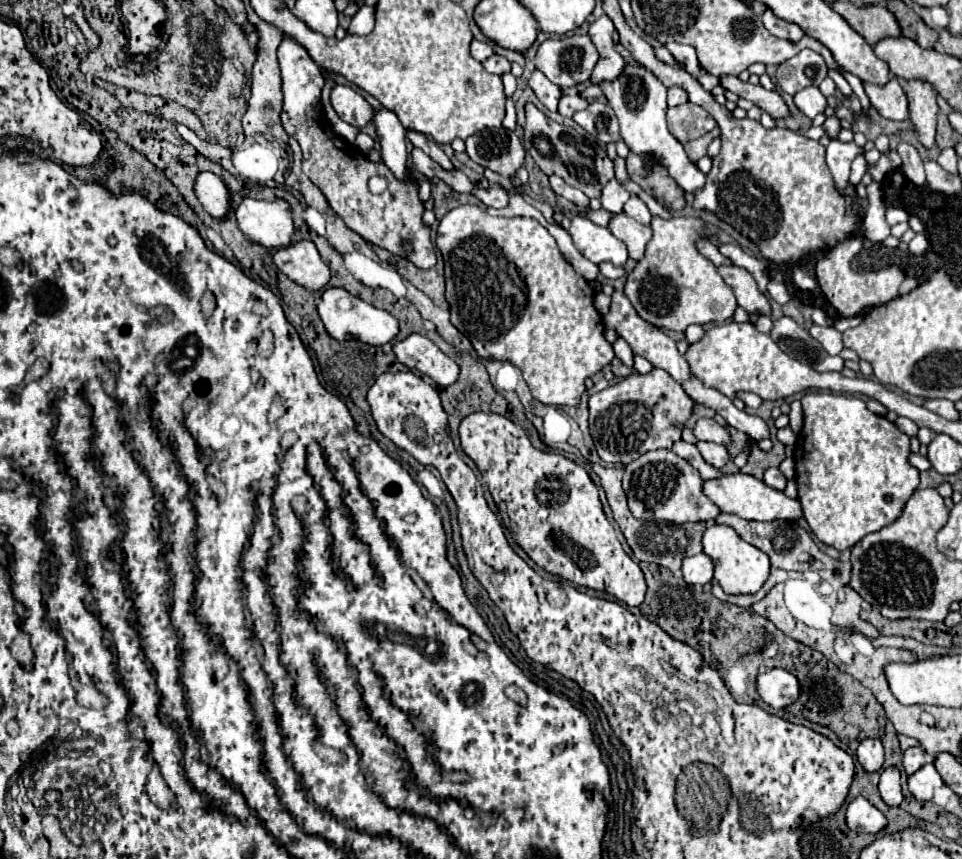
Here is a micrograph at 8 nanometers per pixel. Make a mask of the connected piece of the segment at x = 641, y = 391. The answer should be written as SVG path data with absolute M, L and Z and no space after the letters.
M660 368L644 376L632 374L620 384L592 394L588 400L590 434L598 456L608 464L626 466L650 450L672 448L672 444L680 440L680 428L692 416L692 406L694 400L690 400L682 386Z

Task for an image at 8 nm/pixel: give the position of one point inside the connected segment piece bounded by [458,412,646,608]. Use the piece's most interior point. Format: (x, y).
(549, 505)

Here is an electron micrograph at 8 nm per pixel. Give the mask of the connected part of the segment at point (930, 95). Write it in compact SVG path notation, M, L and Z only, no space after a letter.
M908 80L904 82L904 92L908 96L908 112L914 132L924 148L934 146L934 132L936 132L936 90L924 80Z

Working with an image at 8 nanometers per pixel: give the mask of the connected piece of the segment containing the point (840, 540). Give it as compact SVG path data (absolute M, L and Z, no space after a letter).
M808 392L800 402L804 410L804 426L794 446L798 500L814 536L826 546L846 550L866 534L878 532L880 528L892 524L900 516L910 494L918 488L918 470L908 464L910 438L888 418L872 414L866 408L866 402L856 396Z

